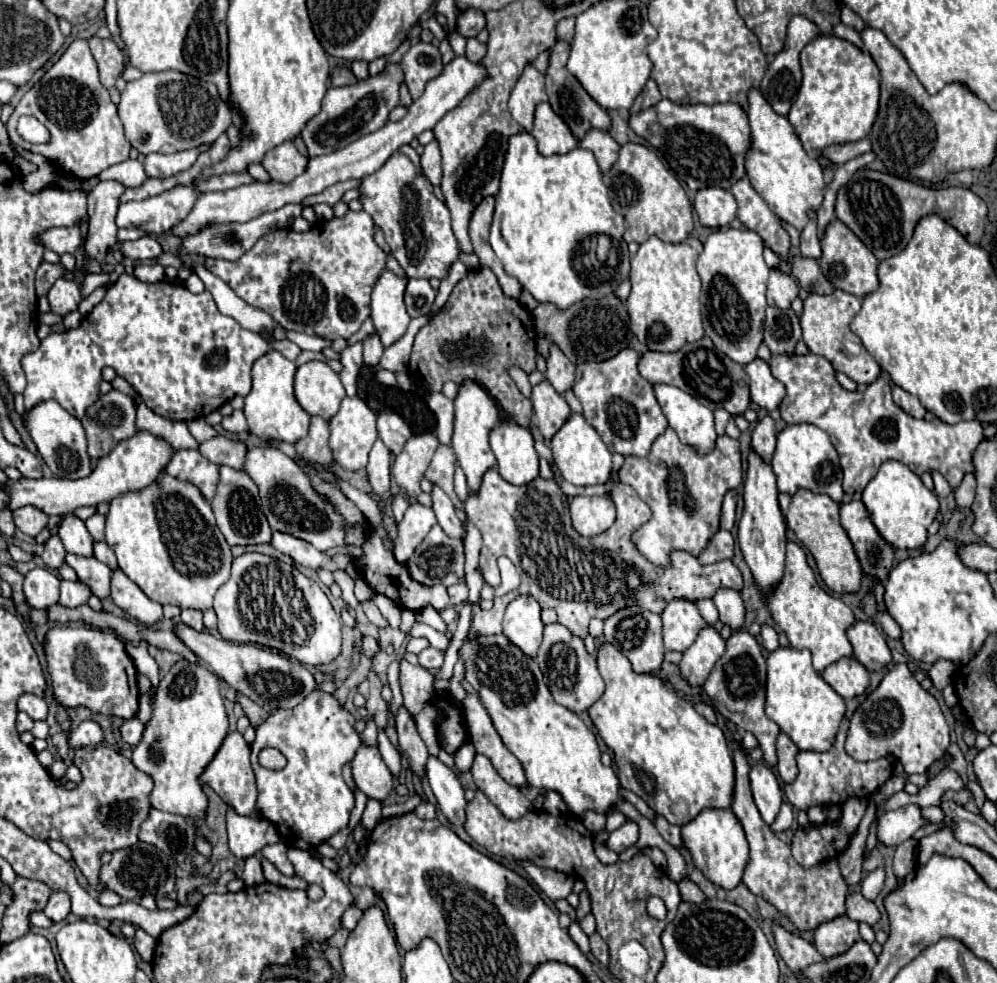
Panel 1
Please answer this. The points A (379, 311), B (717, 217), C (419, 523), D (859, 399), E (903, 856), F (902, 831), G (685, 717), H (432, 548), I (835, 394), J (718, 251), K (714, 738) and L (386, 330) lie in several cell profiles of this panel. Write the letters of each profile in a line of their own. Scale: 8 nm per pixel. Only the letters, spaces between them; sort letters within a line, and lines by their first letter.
A L
B
C
D I
E
F
G K
H
J

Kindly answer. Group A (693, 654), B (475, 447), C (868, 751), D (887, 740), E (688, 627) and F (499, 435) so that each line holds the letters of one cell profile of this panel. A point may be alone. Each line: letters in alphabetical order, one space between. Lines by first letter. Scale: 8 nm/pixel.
A
B
C D
E
F

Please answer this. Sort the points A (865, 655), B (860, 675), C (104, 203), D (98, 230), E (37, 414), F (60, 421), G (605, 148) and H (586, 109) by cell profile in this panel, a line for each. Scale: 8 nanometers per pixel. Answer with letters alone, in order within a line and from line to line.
A
B
C D
E F
G
H

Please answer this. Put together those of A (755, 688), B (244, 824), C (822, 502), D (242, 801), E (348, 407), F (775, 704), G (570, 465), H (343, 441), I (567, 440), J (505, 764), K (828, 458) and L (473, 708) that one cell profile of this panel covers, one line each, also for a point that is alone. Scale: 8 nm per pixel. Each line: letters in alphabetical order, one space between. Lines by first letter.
A
B
C
D
E H
F
G I
J L
K

